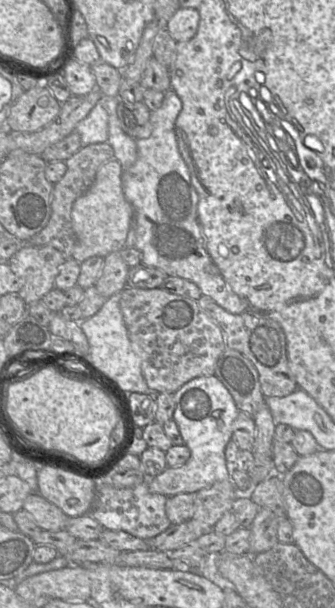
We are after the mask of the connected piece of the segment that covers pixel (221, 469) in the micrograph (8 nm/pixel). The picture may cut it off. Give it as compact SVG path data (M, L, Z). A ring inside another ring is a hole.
M216 376L194 378L174 393L173 420L177 424L190 458L182 466L167 467L154 478L147 479L150 492L171 497L181 493L197 493L216 482L231 480L231 469L225 459L225 448L232 439L233 422L239 410L234 400Z

